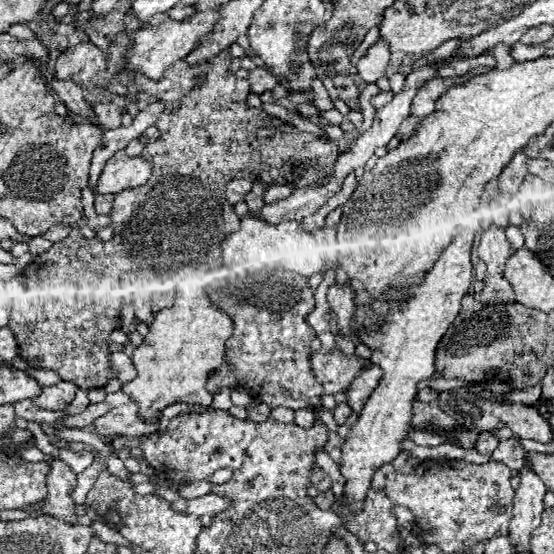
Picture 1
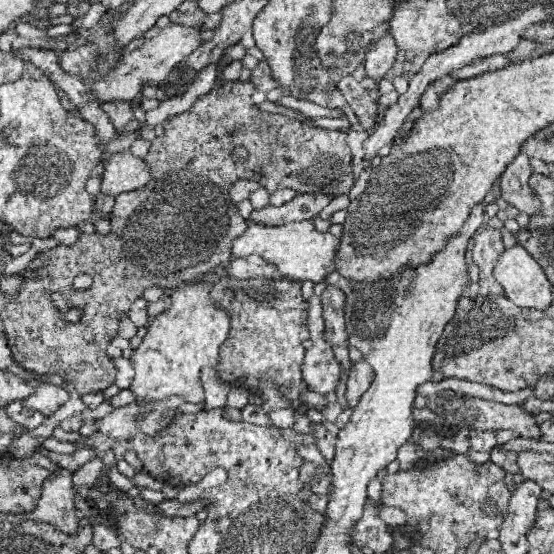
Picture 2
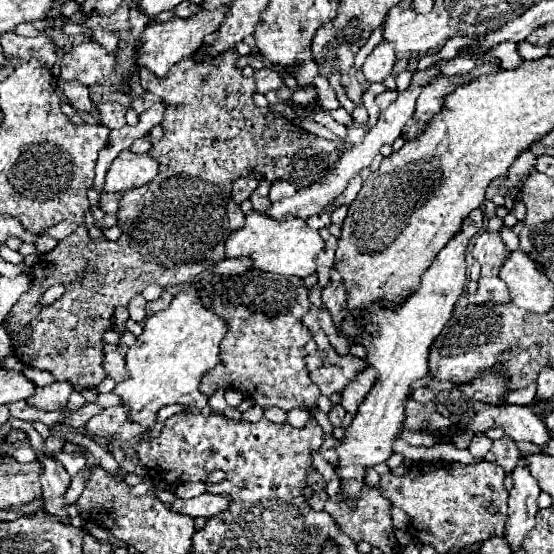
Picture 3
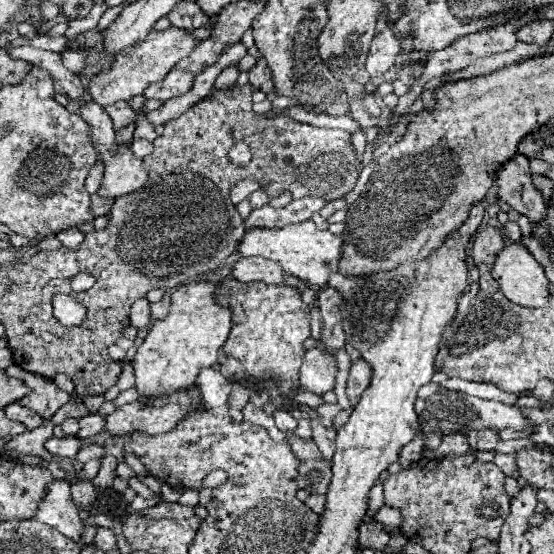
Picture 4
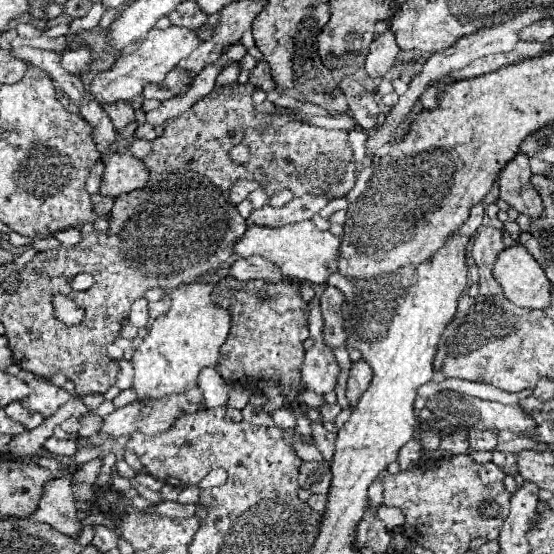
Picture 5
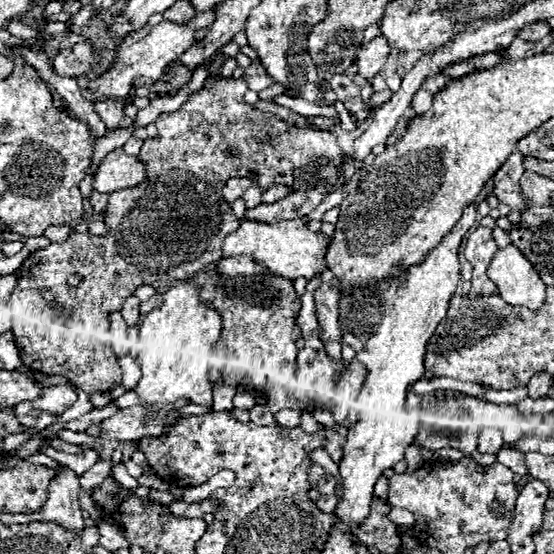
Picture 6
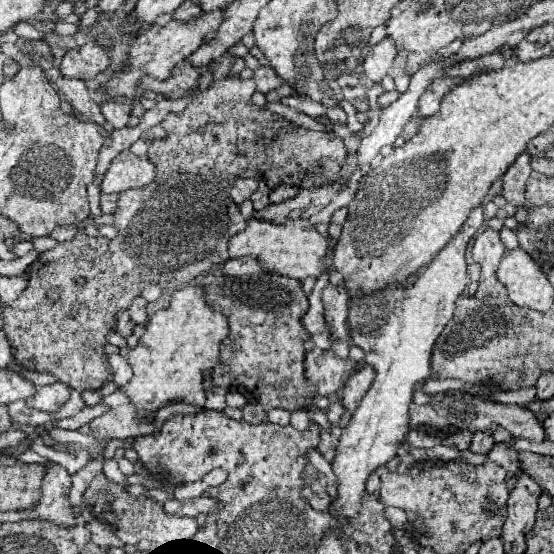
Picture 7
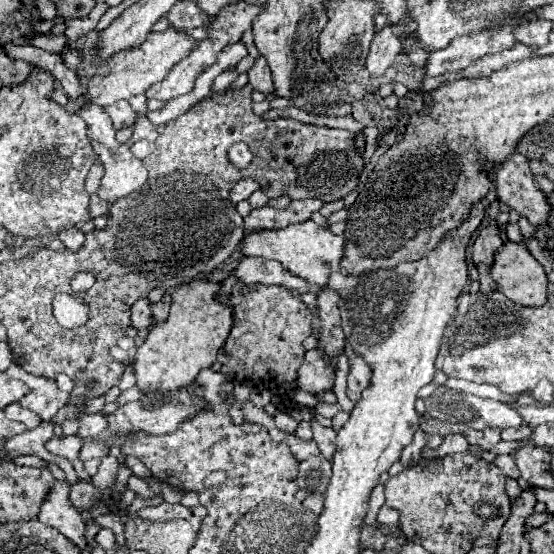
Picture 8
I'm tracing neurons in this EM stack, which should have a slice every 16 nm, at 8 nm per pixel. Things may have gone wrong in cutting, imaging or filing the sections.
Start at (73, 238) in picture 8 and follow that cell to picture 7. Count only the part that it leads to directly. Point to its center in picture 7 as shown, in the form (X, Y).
(63, 233)

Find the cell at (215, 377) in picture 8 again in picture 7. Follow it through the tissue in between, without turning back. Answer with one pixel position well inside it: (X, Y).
(216, 399)

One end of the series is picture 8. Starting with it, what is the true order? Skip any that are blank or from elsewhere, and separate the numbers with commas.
8, 4, 5, 2, 6, 7, 1, 3

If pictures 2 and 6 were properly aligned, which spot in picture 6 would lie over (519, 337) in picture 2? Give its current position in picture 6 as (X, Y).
(512, 336)

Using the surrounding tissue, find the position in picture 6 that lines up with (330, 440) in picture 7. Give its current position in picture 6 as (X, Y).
(337, 441)

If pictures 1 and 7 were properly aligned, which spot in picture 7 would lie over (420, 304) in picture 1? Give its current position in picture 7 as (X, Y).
(414, 305)

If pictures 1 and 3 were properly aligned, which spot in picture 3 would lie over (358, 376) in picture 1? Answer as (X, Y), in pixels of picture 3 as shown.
(352, 377)

